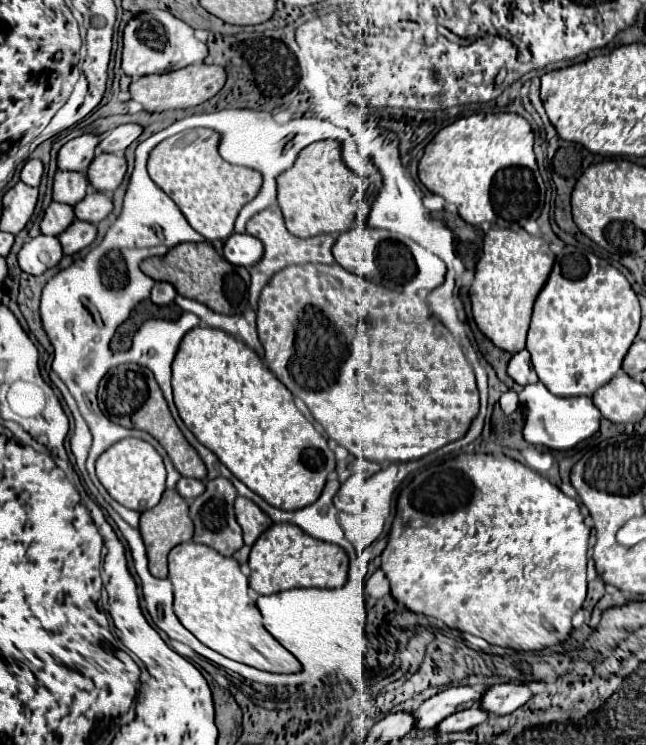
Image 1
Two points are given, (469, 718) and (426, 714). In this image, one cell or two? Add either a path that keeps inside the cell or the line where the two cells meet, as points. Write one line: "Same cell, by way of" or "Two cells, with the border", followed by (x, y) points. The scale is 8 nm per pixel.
Two cells, with the border (437, 726), (449, 715), (453, 715), (453, 713), (478, 706)

